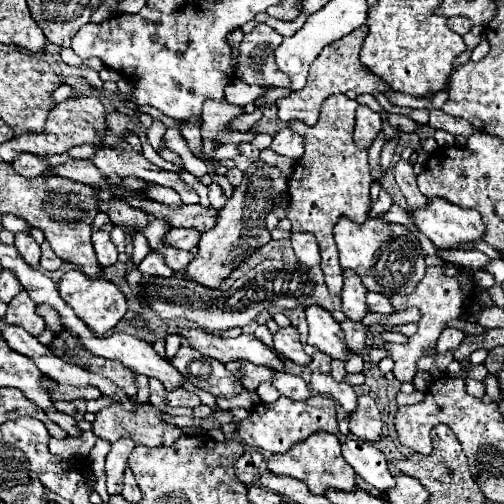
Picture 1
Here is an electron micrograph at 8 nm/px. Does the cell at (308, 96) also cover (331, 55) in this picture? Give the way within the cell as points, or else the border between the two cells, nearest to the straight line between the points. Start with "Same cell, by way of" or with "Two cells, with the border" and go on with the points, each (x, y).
Same cell, by way of (326, 81)

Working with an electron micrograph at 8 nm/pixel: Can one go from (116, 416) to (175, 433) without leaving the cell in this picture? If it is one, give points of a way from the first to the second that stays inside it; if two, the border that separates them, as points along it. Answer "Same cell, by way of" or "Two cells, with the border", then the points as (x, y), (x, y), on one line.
Same cell, by way of (140, 429), (160, 427)

